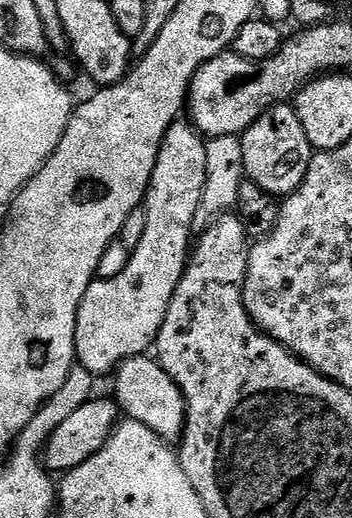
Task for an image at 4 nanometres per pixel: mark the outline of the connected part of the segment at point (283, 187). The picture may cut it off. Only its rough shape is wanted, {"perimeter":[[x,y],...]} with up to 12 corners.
{"perimeter":[[295,105],[239,135],[247,181],[273,196],[302,184],[314,151]]}

